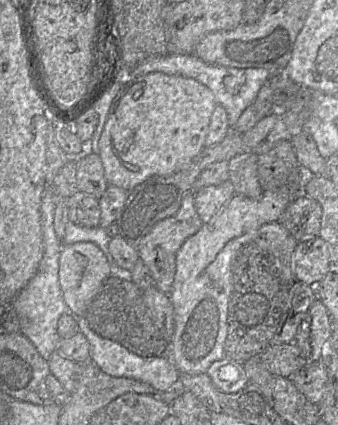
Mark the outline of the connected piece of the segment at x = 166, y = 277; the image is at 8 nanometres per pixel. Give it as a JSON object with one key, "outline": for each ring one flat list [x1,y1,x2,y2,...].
{"outline":[[187,192,181,201,179,210,154,225,151,231,142,239,137,247,139,259,149,269,156,286,161,292,169,295,172,291,176,272,176,255,183,243,203,226,195,207,194,193]]}

